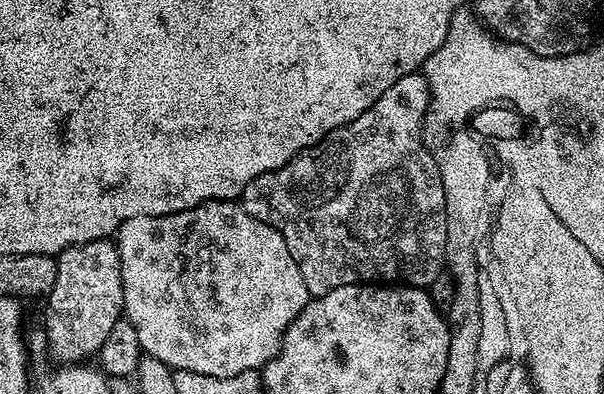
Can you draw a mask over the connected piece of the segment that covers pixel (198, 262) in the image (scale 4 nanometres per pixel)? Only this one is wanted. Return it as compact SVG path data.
M213 199L210 203L188 207L170 215L131 217L119 225L115 242L119 249L123 277L124 318L135 325L142 352L163 361L163 365L173 368L174 372L203 373L207 377L235 377L248 371L260 372L262 367L266 367L281 352L286 329L295 321L295 317L299 317L311 298L307 285L303 285L303 273L299 273L299 265L295 265L295 257L291 257L291 249L287 249L287 241L274 227L251 217L240 202L231 199Z

